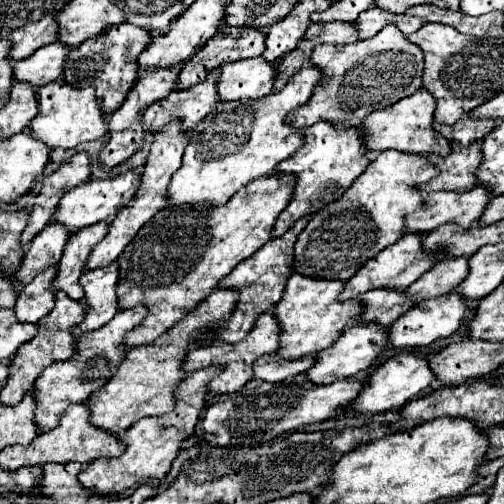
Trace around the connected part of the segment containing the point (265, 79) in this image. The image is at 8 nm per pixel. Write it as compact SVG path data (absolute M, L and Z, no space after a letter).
M250 58L224 64L216 82L218 98L222 102L262 98L272 92L274 76L276 66L272 62L264 62L264 58Z

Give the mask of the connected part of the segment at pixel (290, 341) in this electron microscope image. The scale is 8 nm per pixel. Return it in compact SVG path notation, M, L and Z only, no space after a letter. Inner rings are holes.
M292 274L286 282L284 298L274 306L272 314L280 324L280 348L278 356L284 360L294 360L300 356L312 356L316 350L324 350L336 340L342 326L350 326L360 316L360 302L348 300L338 302L338 294L342 292L344 282L338 280L314 280L304 278L300 274Z

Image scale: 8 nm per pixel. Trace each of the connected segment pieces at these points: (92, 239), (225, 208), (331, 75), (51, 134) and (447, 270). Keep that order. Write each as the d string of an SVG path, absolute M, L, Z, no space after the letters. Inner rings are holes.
M100 222L100 226L88 226L88 230L78 230L68 238L68 246L62 252L62 258L58 262L58 274L52 280L52 290L64 290L72 300L82 302L84 290L80 290L78 278L84 270L84 262L96 242L104 238L108 230L106 222Z
M282 174L262 176L240 188L222 206L180 206L154 214L116 260L120 272L116 286L118 308L128 310L136 304L148 308L148 316L124 336L122 346L134 348L154 342L188 310L194 310L216 288L220 278L264 246L280 210L292 196L292 186L294 178Z
M386 26L368 40L356 40L344 46L314 46L308 60L322 72L324 80L318 82L318 88L314 88L306 104L288 114L286 122L296 130L322 120L330 122L336 130L360 126L370 112L392 106L422 88L422 58L424 54L420 54L420 48L408 42L394 26Z
M62 80L50 82L48 86L42 86L38 90L38 108L40 108L40 112L28 124L30 136L44 142L50 150L56 150L56 148L70 150L80 142L104 138L108 134L106 120L104 120L104 114L100 114L100 108L96 106L94 96L96 94L90 86L88 88L72 88Z
M452 258L452 262L438 262L428 272L424 272L416 282L412 282L404 292L414 304L422 300L450 294L468 274L468 258Z

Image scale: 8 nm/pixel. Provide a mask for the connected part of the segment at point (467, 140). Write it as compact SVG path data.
M462 118L460 122L456 122L456 126L440 126L438 122L432 124L432 128L438 132L438 134L444 134L444 138L448 142L456 140L460 142L462 146L470 146L472 142L478 142L478 140L484 140L484 136L488 132L492 132L496 126L494 120L472 120L472 118Z

